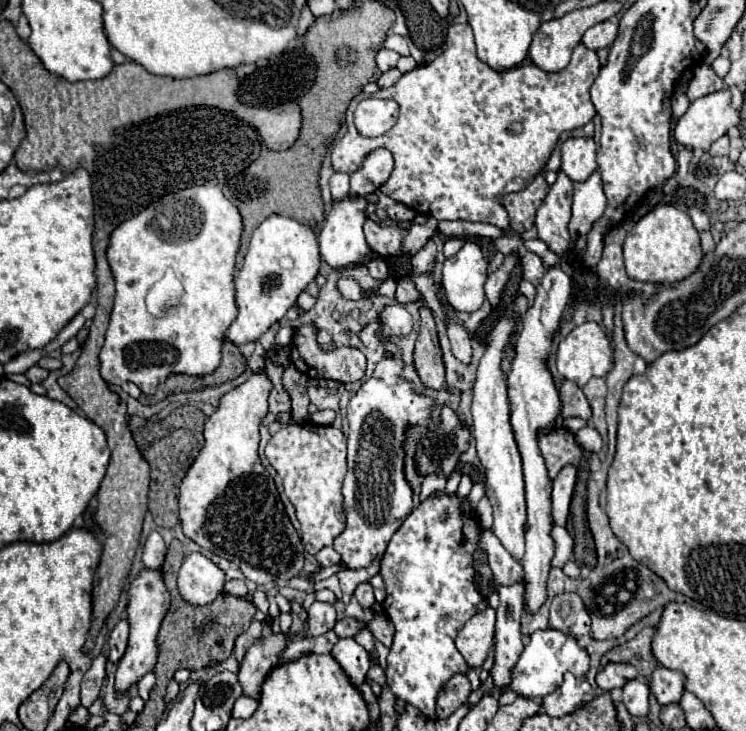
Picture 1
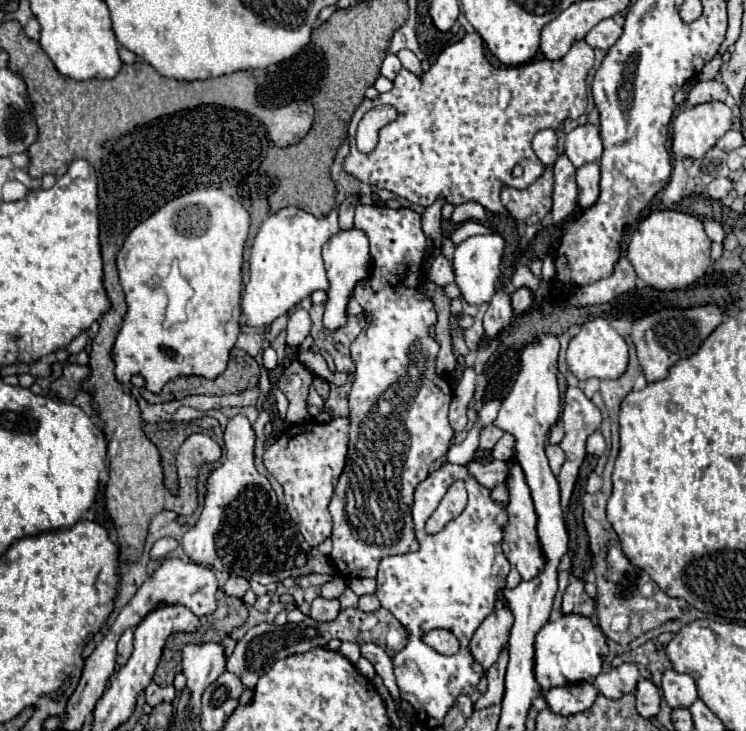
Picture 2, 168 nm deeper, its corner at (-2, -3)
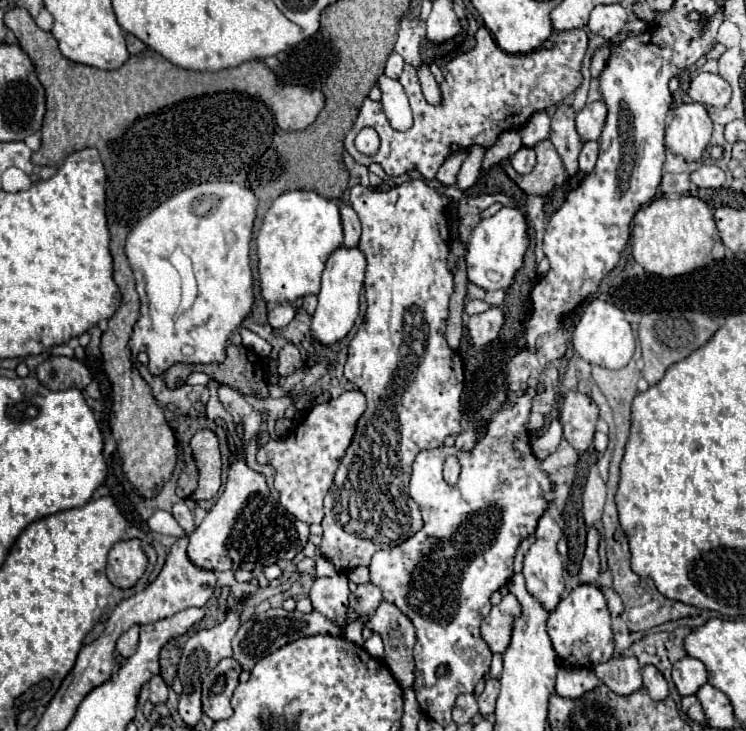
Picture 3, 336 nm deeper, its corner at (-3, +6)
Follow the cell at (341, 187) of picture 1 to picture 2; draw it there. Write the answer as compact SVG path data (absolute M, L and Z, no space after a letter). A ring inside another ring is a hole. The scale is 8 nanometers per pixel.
M289 206L271 214L259 228L251 258L249 282L245 284L241 308L245 324L253 328L267 328L273 320L293 310L305 296L315 290L329 288L327 272L321 258L321 246L339 232L339 210L331 210L325 218L315 218L301 208Z

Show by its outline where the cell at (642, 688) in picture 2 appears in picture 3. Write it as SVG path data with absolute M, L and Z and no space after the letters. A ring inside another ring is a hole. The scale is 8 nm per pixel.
M646 665L642 669L642 679L644 679L644 687L652 699L660 701L660 699L668 697L668 683L654 665Z

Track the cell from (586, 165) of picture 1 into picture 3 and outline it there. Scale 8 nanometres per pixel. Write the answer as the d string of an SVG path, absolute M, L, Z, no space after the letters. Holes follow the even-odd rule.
M602 101L588 103L576 117L576 131L582 141L598 141L606 123L606 105Z

